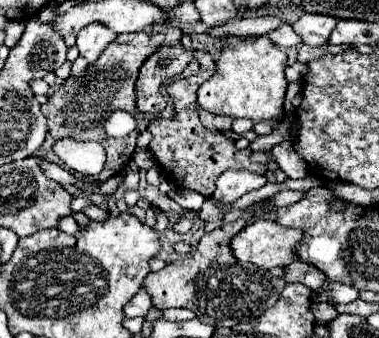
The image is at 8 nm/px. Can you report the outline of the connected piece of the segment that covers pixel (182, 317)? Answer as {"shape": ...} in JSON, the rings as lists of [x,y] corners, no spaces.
{"shape":[[[166,309],[162,313],[164,319],[170,319],[170,321],[186,321],[186,319],[194,319],[194,311],[184,311],[184,309]]]}

